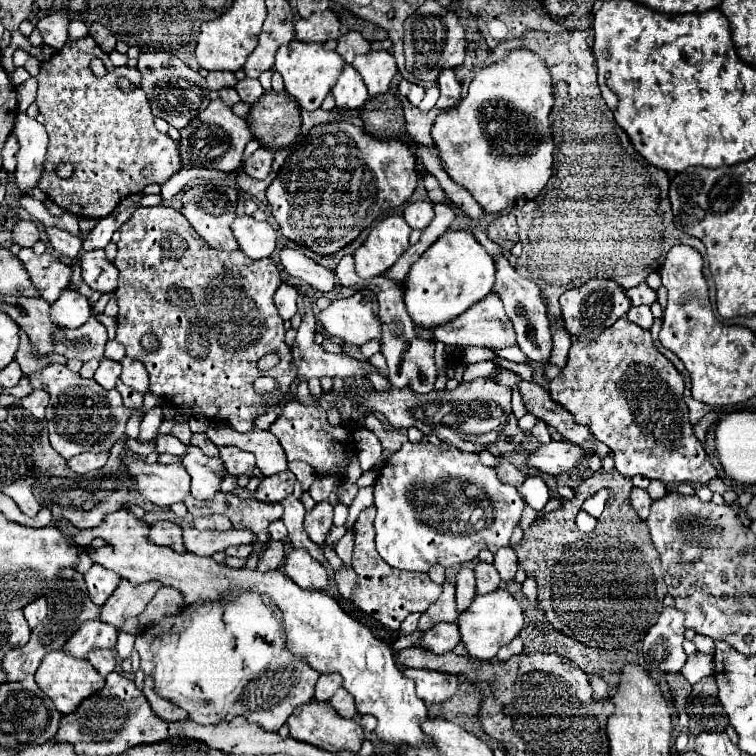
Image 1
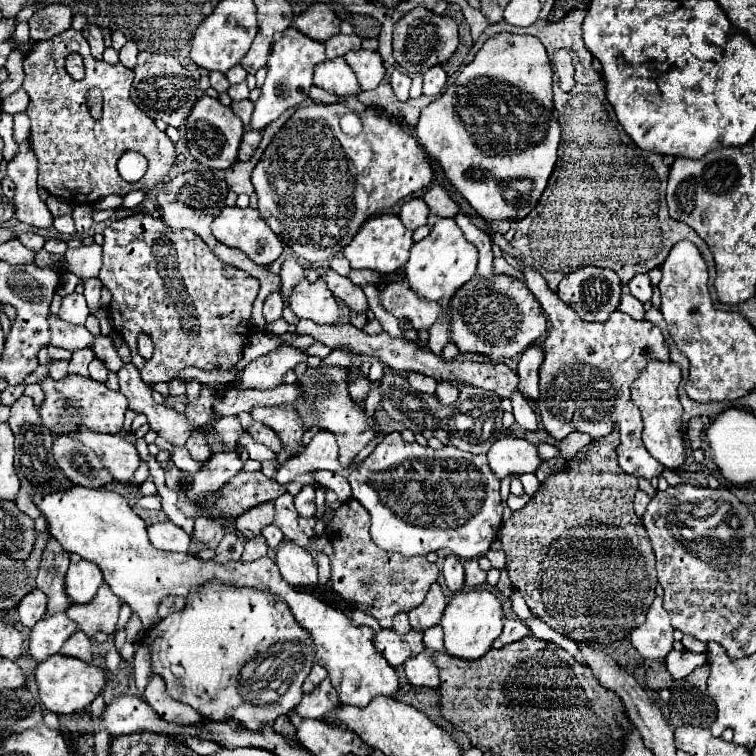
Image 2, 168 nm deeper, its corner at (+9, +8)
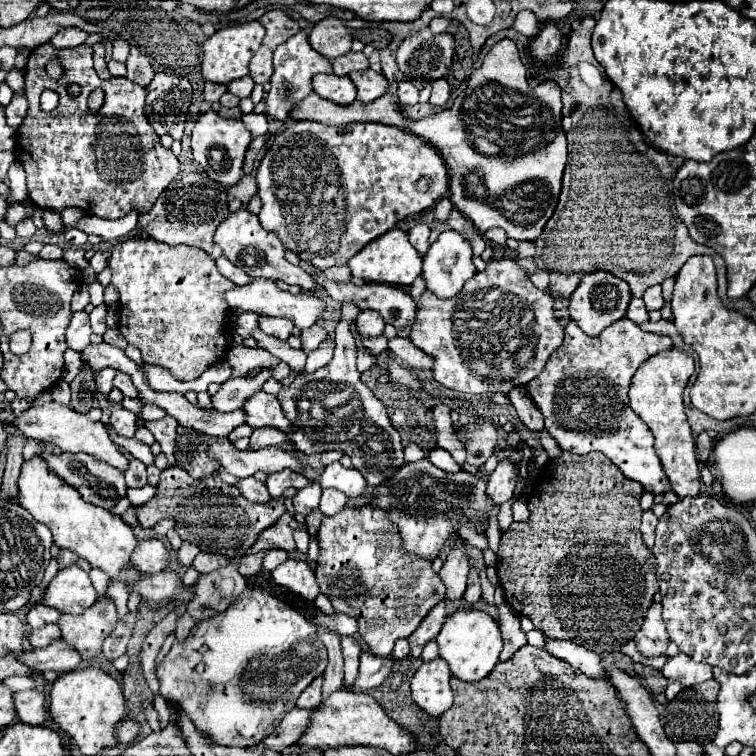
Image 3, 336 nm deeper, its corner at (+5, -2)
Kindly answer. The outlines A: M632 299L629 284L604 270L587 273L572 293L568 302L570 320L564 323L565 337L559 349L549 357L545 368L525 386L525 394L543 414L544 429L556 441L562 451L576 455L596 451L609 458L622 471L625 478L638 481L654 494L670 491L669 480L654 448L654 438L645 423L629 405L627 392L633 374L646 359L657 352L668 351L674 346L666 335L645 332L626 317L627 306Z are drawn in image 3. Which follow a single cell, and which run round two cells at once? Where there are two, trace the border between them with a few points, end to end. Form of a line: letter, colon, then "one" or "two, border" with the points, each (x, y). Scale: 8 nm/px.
A: two, border (625, 317), (622, 316), (592, 336), (586, 334), (570, 320)

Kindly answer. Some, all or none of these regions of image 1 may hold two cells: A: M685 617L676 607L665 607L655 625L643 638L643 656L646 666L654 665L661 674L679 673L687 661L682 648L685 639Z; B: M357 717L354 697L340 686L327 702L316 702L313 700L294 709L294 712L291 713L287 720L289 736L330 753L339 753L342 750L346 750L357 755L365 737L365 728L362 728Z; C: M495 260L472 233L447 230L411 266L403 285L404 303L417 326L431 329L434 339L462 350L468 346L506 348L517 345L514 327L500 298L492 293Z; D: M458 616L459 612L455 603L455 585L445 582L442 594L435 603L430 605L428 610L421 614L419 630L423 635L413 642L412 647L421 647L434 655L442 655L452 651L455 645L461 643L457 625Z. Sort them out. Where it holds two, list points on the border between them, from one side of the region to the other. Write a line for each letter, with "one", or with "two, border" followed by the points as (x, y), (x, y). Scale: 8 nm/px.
A: one
B: two, border (327, 701), (339, 716), (356, 719)
C: two, border (491, 292), (472, 304), (460, 315), (455, 316), (444, 324), (438, 324), (430, 328)
D: two, border (456, 622), (438, 622), (422, 633)

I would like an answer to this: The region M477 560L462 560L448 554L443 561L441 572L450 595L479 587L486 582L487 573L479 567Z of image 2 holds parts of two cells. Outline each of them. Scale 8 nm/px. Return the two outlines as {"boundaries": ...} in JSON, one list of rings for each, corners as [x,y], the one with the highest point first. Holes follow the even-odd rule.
{"boundaries":[[[[448,554],[445,561],[443,561],[441,572],[445,584],[449,588],[450,595],[466,589],[464,582],[464,560],[460,559],[460,557]]],[[[477,558],[464,560],[464,582],[468,590],[486,582],[487,573],[479,567],[477,560]]]]}

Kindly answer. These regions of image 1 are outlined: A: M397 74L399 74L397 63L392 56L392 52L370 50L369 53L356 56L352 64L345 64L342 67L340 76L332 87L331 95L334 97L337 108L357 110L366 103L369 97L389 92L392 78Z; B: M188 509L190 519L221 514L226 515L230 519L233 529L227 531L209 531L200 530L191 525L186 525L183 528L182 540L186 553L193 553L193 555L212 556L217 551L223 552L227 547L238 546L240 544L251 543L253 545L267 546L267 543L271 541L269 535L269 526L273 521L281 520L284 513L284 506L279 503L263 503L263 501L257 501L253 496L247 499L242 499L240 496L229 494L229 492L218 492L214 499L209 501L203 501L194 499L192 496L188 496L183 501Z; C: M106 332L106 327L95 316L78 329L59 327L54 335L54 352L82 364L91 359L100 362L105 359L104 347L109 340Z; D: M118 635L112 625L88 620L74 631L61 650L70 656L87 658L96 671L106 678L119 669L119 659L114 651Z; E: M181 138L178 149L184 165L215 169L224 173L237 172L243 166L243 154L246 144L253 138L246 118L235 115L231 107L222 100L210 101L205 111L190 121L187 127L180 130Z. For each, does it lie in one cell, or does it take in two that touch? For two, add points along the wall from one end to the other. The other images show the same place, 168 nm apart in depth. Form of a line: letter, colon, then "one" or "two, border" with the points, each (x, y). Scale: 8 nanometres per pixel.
A: two, border (351, 64), (360, 75), (369, 96)
B: two, border (233, 529), (248, 529), (256, 537), (256, 544)
C: one
D: two, border (113, 650), (93, 648), (87, 653), (87, 657)
E: one

